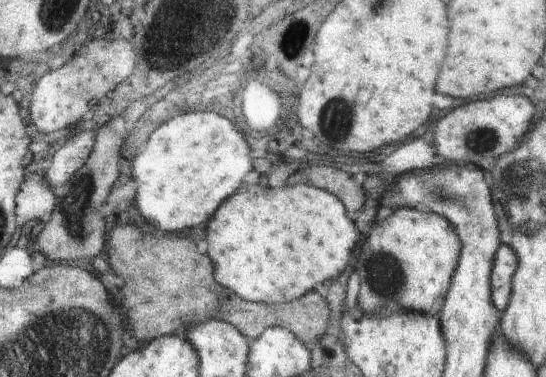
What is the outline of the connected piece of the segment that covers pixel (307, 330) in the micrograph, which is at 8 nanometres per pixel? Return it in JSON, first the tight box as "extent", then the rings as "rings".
{"extent":[108,224,330,347],"rings":[[[122,224],[116,226],[108,238],[108,264],[118,276],[124,276],[124,286],[120,290],[122,296],[130,292],[130,302],[120,304],[128,310],[130,326],[138,340],[150,340],[172,332],[186,338],[184,330],[188,331],[188,326],[212,319],[230,323],[252,340],[263,330],[274,327],[290,330],[307,347],[325,335],[330,320],[328,300],[314,292],[282,304],[247,301],[214,282],[210,258],[200,254],[196,244],[186,236],[172,236],[174,240],[168,240],[168,236],[156,234],[152,238],[152,234],[144,234],[132,224]]]}

